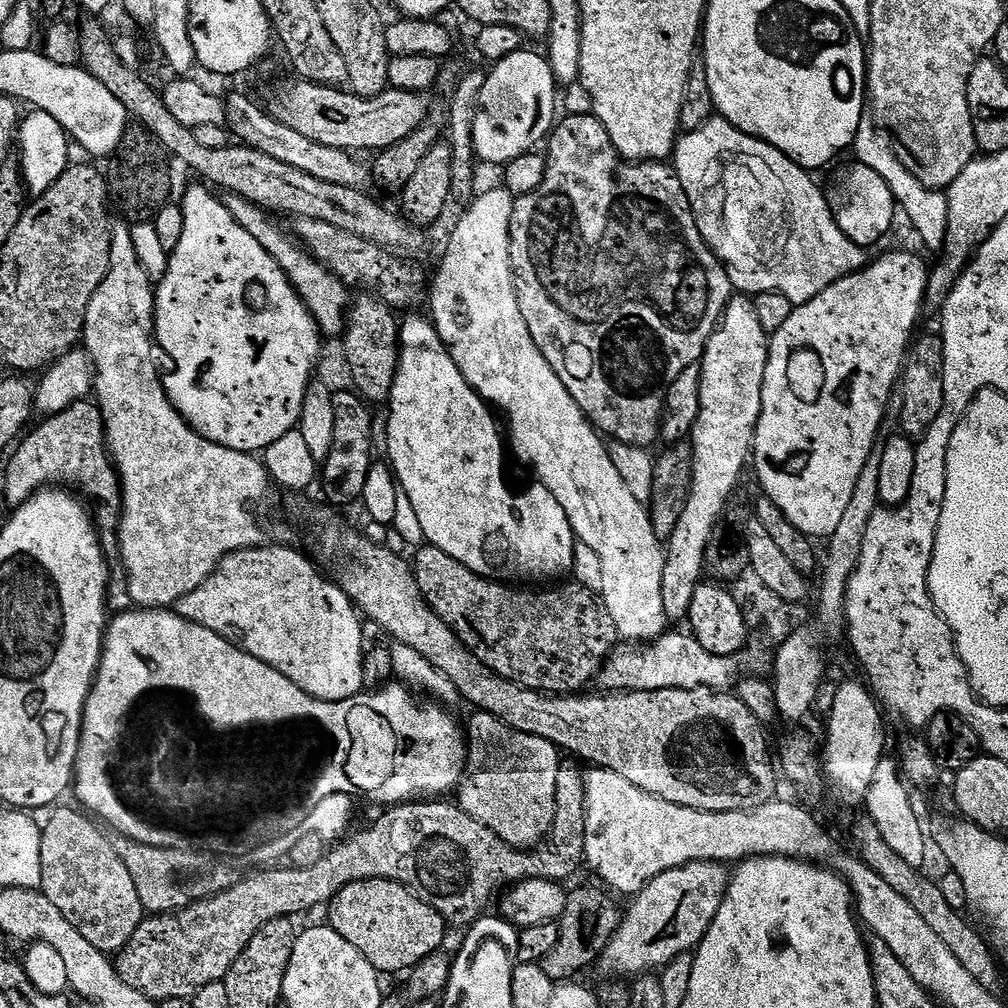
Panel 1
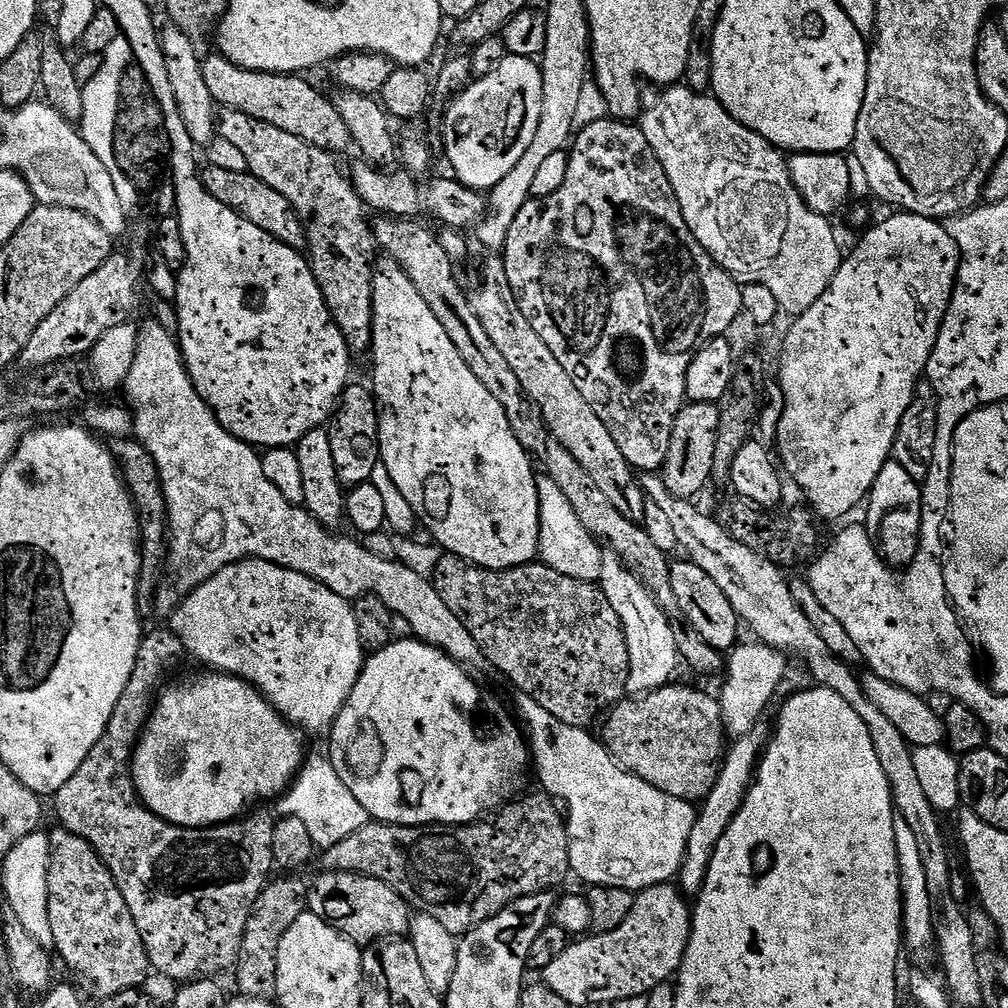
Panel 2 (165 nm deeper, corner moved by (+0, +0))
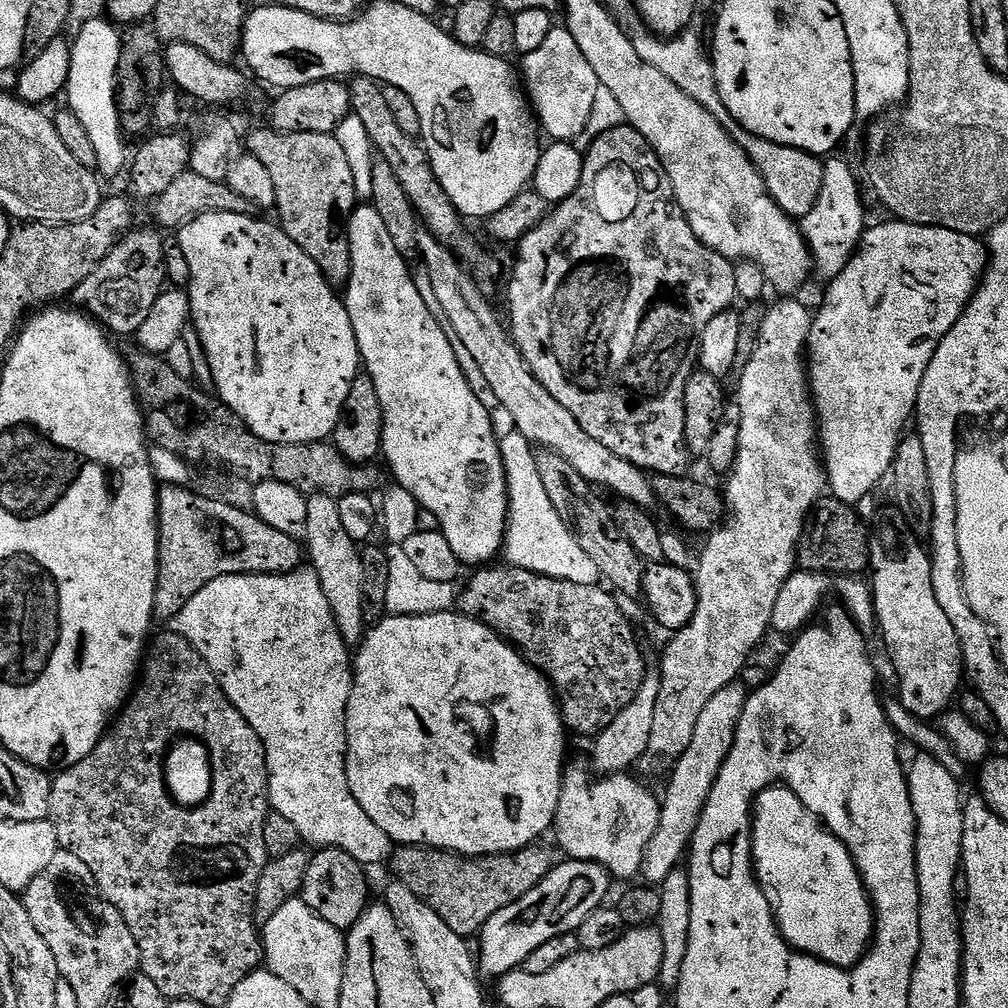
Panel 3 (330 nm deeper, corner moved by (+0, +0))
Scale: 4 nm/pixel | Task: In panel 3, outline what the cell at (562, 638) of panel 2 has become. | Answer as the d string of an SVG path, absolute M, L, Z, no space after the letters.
M484 566L473 571L476 573L469 578L468 585L459 589L459 611L495 630L544 675L552 685L560 705L560 716L569 733L595 738L640 693L646 669L644 652L636 641L637 629L624 617L620 600L607 587L600 584L578 586L578 582L555 580L543 571L531 572L524 568L528 566L496 567Z

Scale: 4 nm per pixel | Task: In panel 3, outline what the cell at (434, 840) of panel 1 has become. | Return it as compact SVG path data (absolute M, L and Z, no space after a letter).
M406 844L392 853L390 869L397 881L414 890L454 934L472 938L484 923L498 910L506 910L522 894L534 890L542 878L554 867L554 859L541 846L520 848L516 852L503 852L500 856L459 856L456 852L443 852L441 848L426 848L422 844Z

